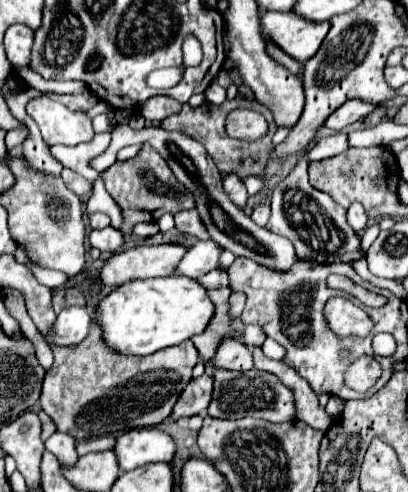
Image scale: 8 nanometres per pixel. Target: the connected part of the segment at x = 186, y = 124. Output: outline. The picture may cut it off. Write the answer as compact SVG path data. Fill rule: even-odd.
M237 93L235 99L225 101L223 105L213 105L213 103L207 103L207 101L205 101L203 105L199 105L199 107L193 109L193 107L189 107L189 103L185 103L183 109L181 109L177 115L171 115L171 117L163 119L163 121L161 121L161 127L167 129L167 131L181 131L181 133L185 133L185 135L189 135L189 137L201 141L201 145L203 145L203 147L207 149L207 153L213 157L213 161L215 161L217 169L221 171L221 175L237 173L241 179L245 179L247 175L259 175L259 177L263 175L263 167L265 167L265 163L267 163L265 157L267 157L269 151L272 151L275 147L272 142L272 137L277 131L271 113L269 113L263 105L259 105L259 103L253 101L253 99L247 99L247 97L241 95L241 93ZM245 103L247 103L249 109L259 111L259 113L267 119L267 123L269 123L269 133L267 133L265 137L261 137L259 141L233 139L233 137L229 137L229 135L225 133L225 117L227 117L227 113L233 111L233 109L237 109L237 107L245 107Z

